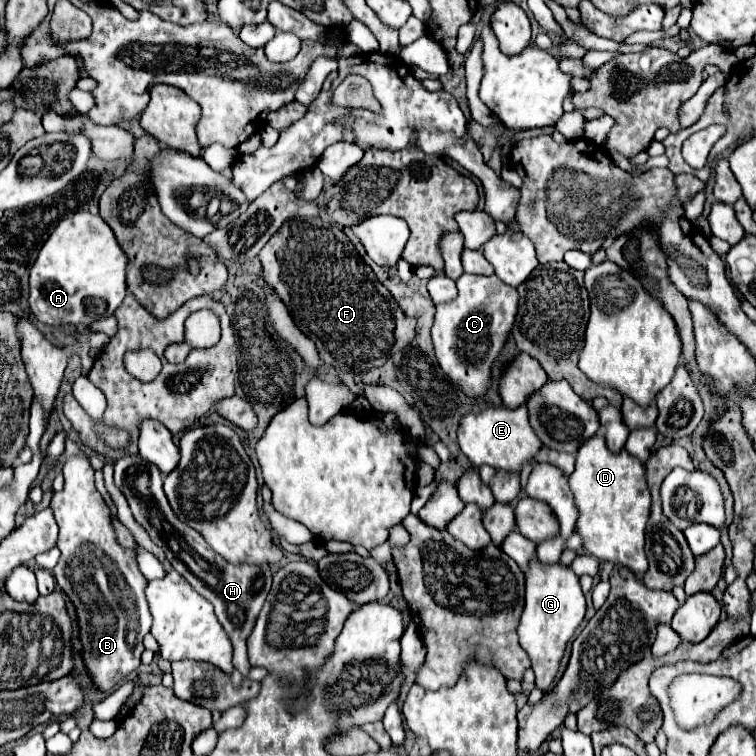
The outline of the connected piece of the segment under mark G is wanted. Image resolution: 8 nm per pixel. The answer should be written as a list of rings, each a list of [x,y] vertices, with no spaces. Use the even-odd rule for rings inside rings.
[[[531,561],[527,573],[527,589],[525,589],[525,607],[519,619],[517,635],[519,645],[531,659],[531,667],[535,671],[535,683],[541,691],[547,691],[553,683],[561,657],[565,653],[567,641],[573,637],[575,629],[585,617],[585,597],[581,593],[581,585],[577,575],[565,565],[543,565],[541,561]]]

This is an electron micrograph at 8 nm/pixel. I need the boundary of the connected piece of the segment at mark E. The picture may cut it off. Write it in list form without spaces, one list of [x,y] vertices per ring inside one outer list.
[[[525,405],[517,409],[487,407],[479,413],[469,413],[461,419],[457,437],[459,437],[461,451],[475,467],[491,465],[495,469],[503,469],[509,473],[519,473],[525,463],[533,463],[533,457],[543,447],[533,427],[529,425],[529,415]]]

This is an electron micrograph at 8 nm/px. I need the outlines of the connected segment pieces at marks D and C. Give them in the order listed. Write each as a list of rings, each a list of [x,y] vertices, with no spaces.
[[[655,429],[631,431],[625,443],[625,451],[613,455],[603,435],[595,435],[577,451],[575,471],[569,475],[569,485],[577,505],[577,535],[583,541],[583,547],[597,557],[599,561],[611,561],[633,571],[637,577],[643,577],[647,569],[647,557],[643,551],[645,543],[645,525],[649,519],[651,495],[645,481],[645,469],[641,463],[649,459],[649,453],[655,443]]]
[[[461,275],[457,281],[459,295],[451,303],[437,305],[431,339],[435,357],[443,373],[467,395],[481,397],[491,383],[491,367],[499,357],[511,333],[517,315],[517,289],[505,285],[497,275]]]

